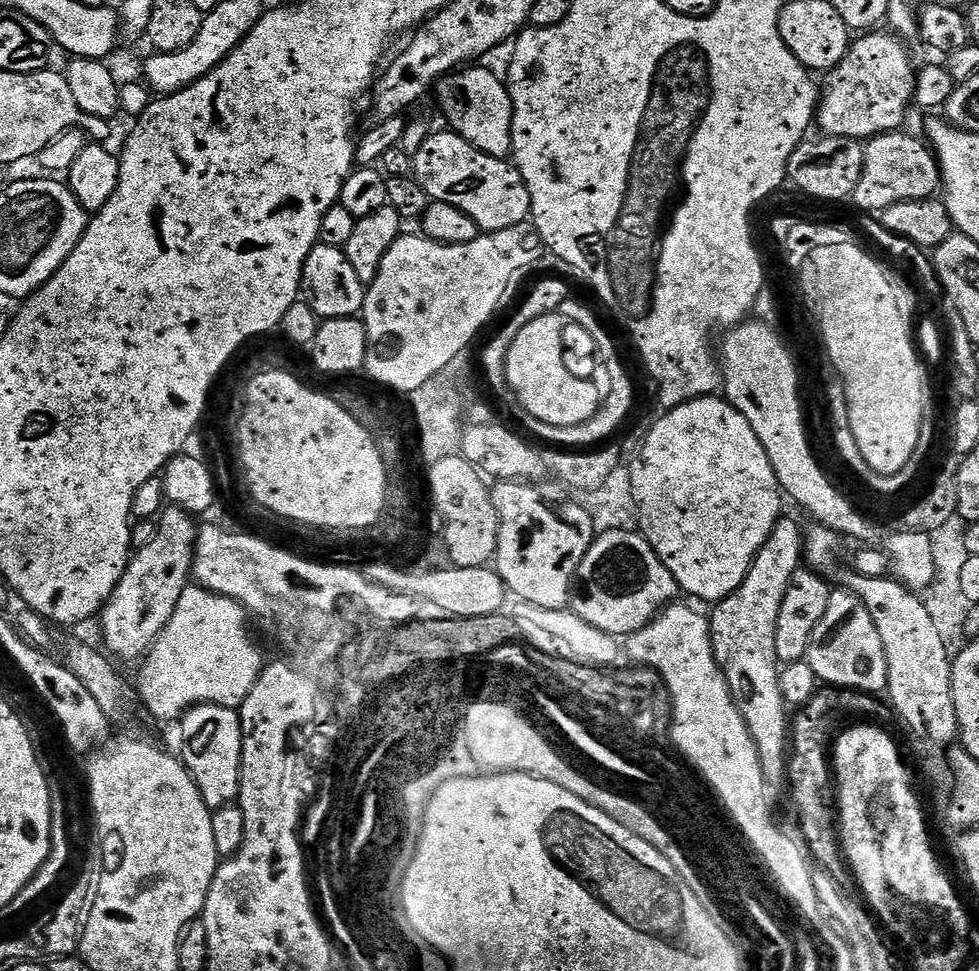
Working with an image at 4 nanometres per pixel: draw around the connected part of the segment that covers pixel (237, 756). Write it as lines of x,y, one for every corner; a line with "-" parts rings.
197,704
188,709
179,721
180,740
184,745
178,751
188,773
194,778
206,806
213,810
224,808
240,795
240,767
242,766
242,730
240,714
235,708
221,704

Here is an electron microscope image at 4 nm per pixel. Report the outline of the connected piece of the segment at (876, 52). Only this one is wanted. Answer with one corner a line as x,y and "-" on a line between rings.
880,30
864,34
860,41
849,47
844,61
827,73
828,85
823,85
822,99
818,104
818,124
829,133
829,137
849,136
861,142
879,136
881,132
894,132
901,127
904,115
908,112
908,103
912,100
912,91
916,88
916,76
912,73
912,64
908,61
908,52
899,44
895,35
883,36

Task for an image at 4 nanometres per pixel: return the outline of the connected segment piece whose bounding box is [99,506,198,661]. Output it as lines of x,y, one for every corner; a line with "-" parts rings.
165,507
158,520
160,529
156,537
129,559
128,569
99,617
104,627
104,640
108,643
107,651
113,657
125,656
128,660
139,661
155,644
160,631
174,614
174,606
178,606
182,590
189,587
190,573
194,568
198,528
192,525
192,520
193,517
181,508

